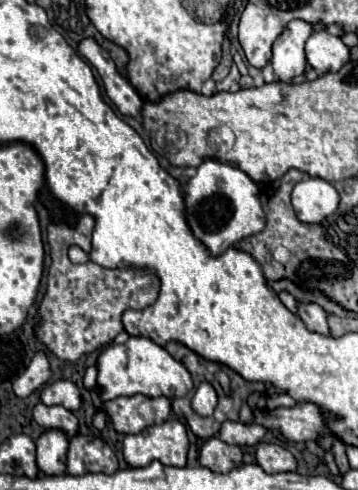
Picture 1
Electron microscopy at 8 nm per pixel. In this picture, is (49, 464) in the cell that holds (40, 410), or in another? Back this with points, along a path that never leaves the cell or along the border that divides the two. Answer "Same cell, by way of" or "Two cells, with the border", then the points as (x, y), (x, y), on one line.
Two cells, with the border (43, 429), (59, 428), (60, 430), (64, 430), (64, 432), (66, 432), (66, 434), (68, 434), (69, 437)

